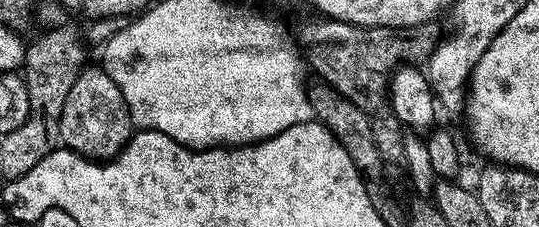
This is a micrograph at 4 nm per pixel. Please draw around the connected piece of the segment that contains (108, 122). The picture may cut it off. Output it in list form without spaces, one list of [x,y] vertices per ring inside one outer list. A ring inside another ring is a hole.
[[[83,68],[76,83],[72,83],[72,91],[68,91],[68,99],[64,99],[64,107],[60,111],[60,141],[65,148],[81,157],[105,163],[117,157],[130,141],[132,122],[120,87],[116,87],[105,68],[90,68]]]

